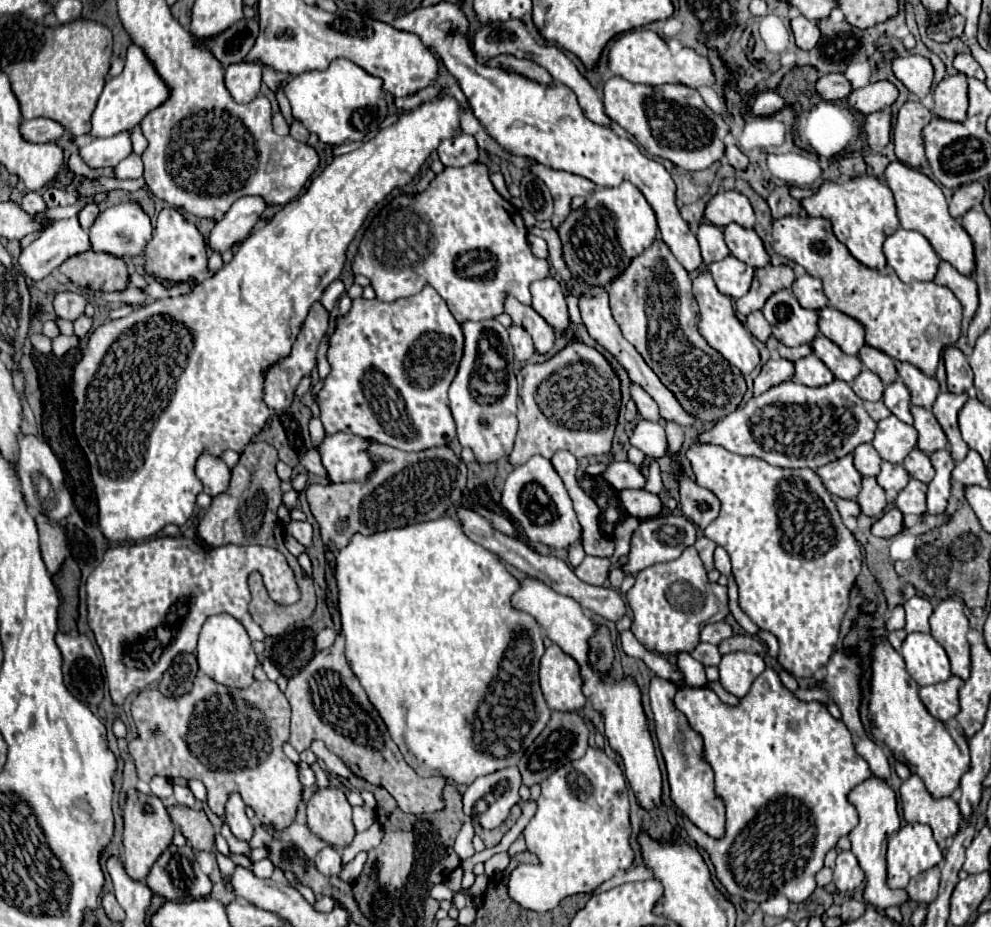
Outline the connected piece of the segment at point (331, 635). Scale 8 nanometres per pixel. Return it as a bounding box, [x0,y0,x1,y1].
[315,629,335,651]

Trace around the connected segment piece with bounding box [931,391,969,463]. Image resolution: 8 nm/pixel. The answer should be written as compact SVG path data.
M949 391L947 393L939 393L937 399L935 399L935 403L933 403L933 409L931 409L933 415L937 417L941 429L947 435L947 441L949 441L949 447L951 447L951 457L957 463L961 459L965 459L965 455L969 451L969 447L961 439L959 427L957 427L957 415L959 415L959 411L961 411L961 407L965 405L967 399L969 399L967 393L961 393L961 395L949 393Z

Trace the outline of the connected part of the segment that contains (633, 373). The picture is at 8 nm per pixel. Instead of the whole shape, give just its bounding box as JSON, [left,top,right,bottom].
[579,287,693,425]

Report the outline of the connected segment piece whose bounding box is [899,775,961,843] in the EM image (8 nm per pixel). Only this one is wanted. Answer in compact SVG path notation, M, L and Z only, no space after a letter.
M911 775L901 783L901 805L907 823L925 823L933 829L939 843L947 841L959 831L961 813L959 805L951 797L933 799L917 775Z

